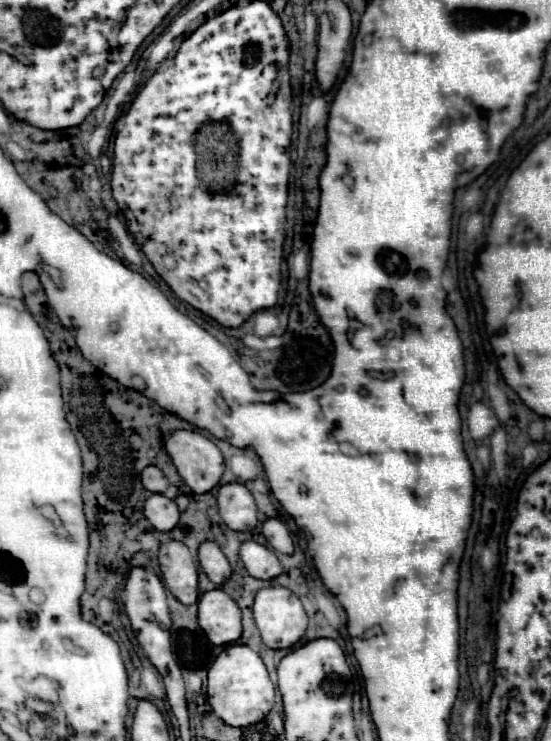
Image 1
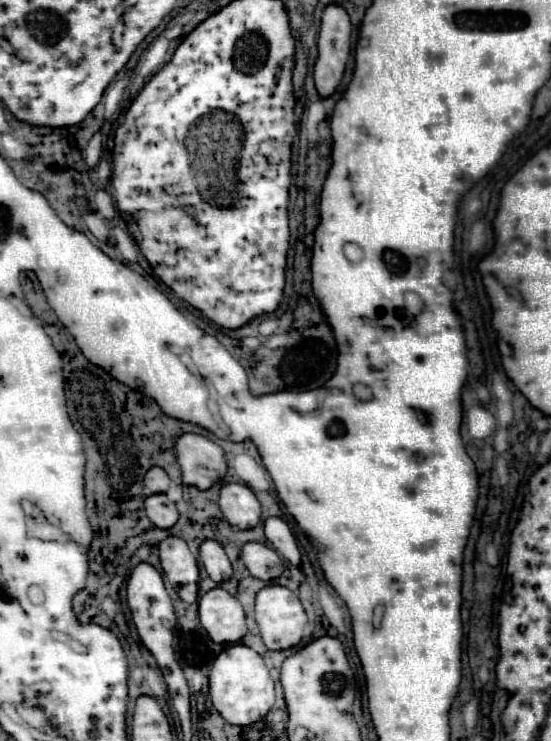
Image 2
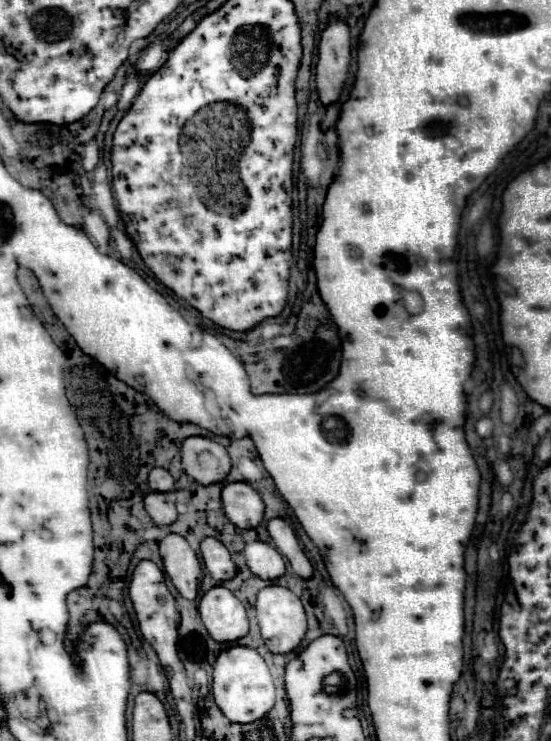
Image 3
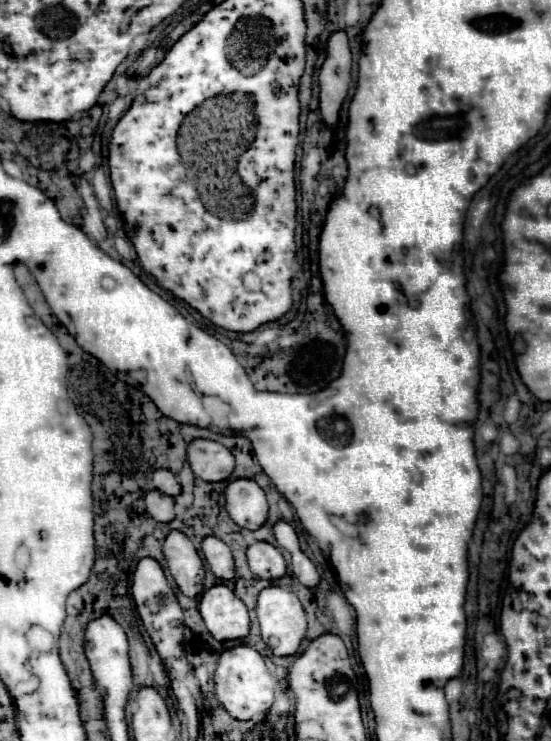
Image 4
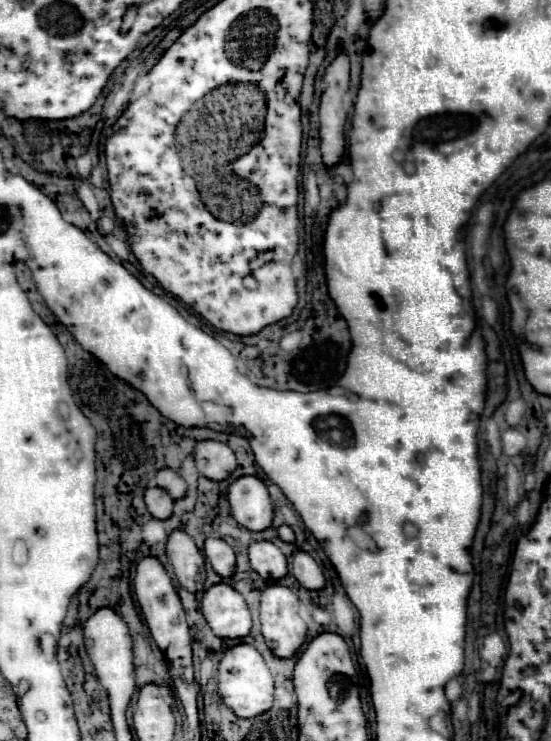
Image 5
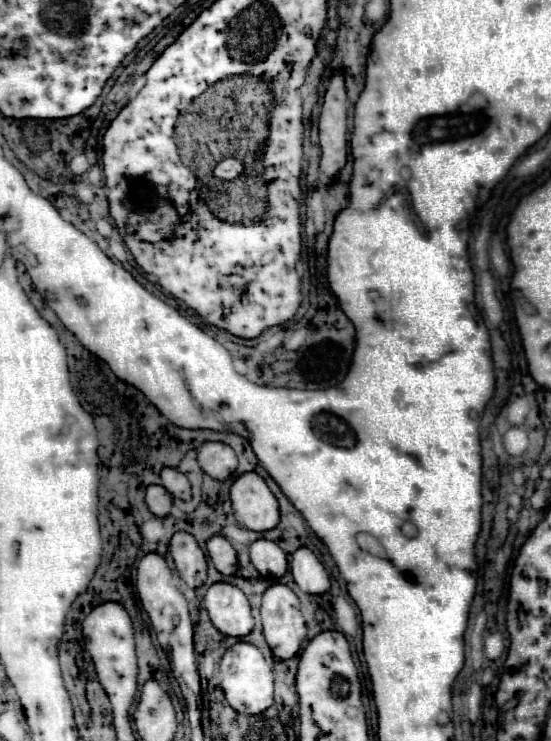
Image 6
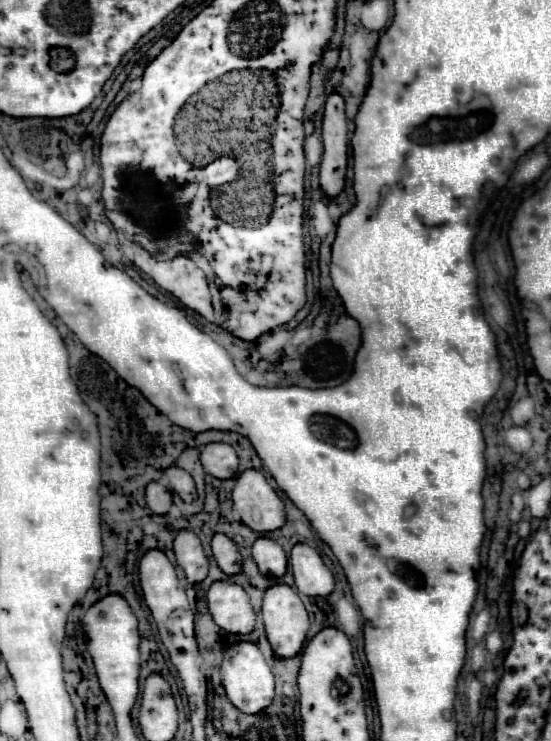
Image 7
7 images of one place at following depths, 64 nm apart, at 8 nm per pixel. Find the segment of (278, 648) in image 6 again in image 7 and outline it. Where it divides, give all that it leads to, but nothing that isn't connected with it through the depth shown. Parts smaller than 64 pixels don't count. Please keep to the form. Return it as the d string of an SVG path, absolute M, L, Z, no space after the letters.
M276 584L266 590L262 618L276 656L292 658L302 650L310 622L300 596L290 586Z

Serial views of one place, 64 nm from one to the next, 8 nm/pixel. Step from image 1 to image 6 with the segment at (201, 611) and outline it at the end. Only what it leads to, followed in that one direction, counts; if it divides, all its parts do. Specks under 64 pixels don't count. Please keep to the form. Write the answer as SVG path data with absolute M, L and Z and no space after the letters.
M216 582L204 596L204 606L210 614L212 624L228 636L246 636L254 628L248 598L232 584Z

